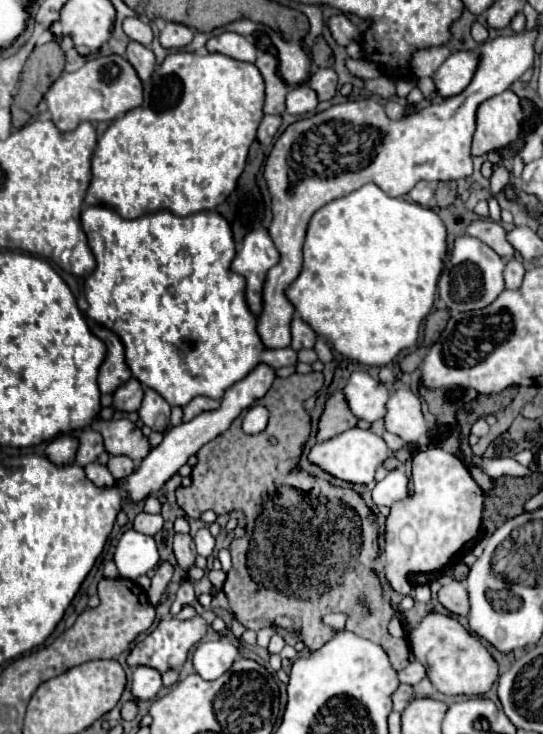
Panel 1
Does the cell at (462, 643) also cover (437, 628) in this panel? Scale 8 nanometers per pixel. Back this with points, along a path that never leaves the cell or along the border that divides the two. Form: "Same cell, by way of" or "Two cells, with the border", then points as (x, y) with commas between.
Same cell, by way of (450, 634)

